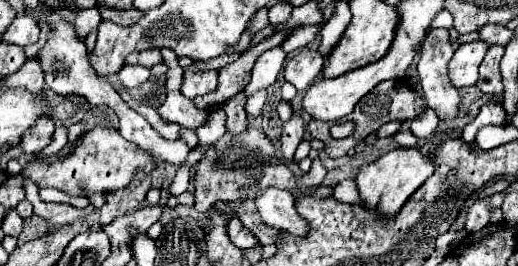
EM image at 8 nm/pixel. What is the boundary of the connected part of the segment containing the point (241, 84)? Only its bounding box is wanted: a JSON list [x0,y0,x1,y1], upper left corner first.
[193,29,295,111]

